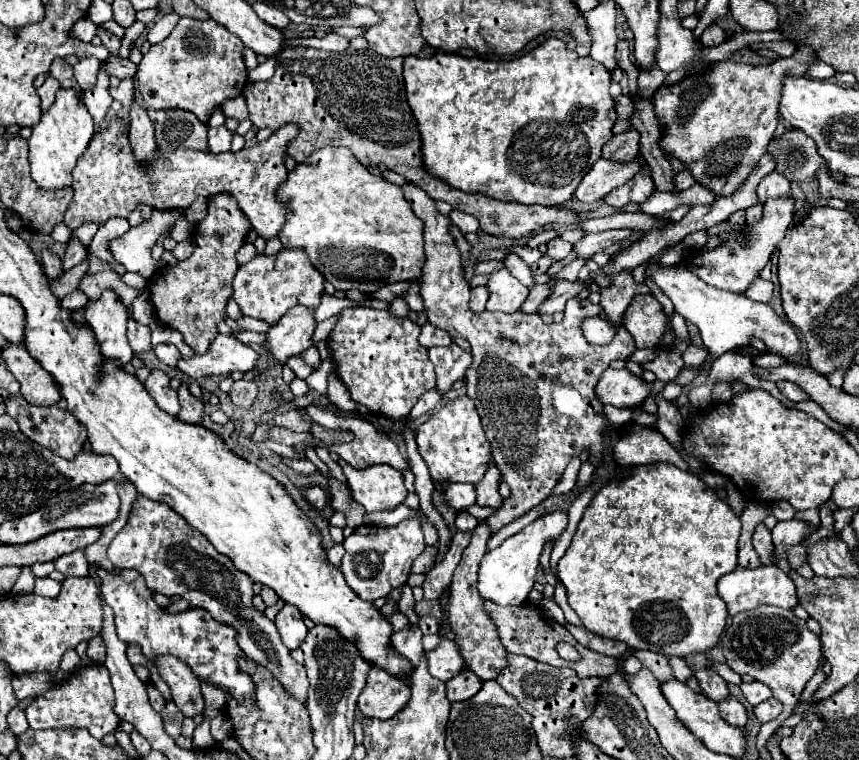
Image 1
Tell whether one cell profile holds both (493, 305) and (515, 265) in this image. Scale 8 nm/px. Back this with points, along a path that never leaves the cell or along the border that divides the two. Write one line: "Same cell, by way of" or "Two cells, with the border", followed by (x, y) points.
Two cells, with the border (505, 266), (508, 268), (508, 271), (516, 279), (518, 279), (520, 283), (522, 283), (522, 285), (529, 287), (531, 290)

